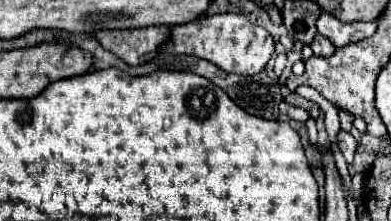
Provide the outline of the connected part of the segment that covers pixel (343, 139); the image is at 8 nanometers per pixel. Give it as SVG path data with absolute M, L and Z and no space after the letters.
M344 130L338 132L338 146L340 146L340 152L344 154L346 162L352 164L352 160L354 160L354 152L356 152L356 140L352 138L352 134L346 134Z

